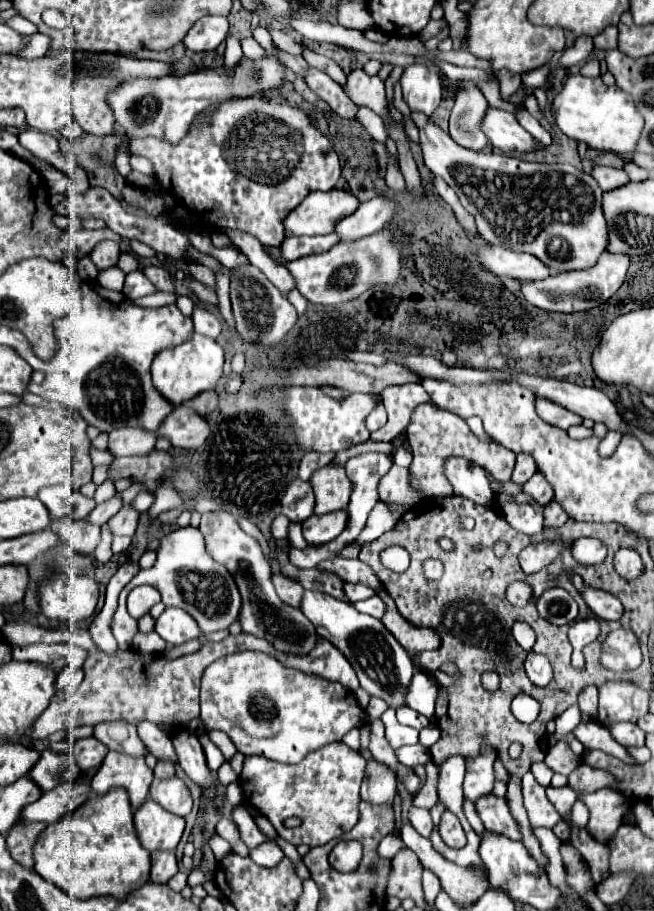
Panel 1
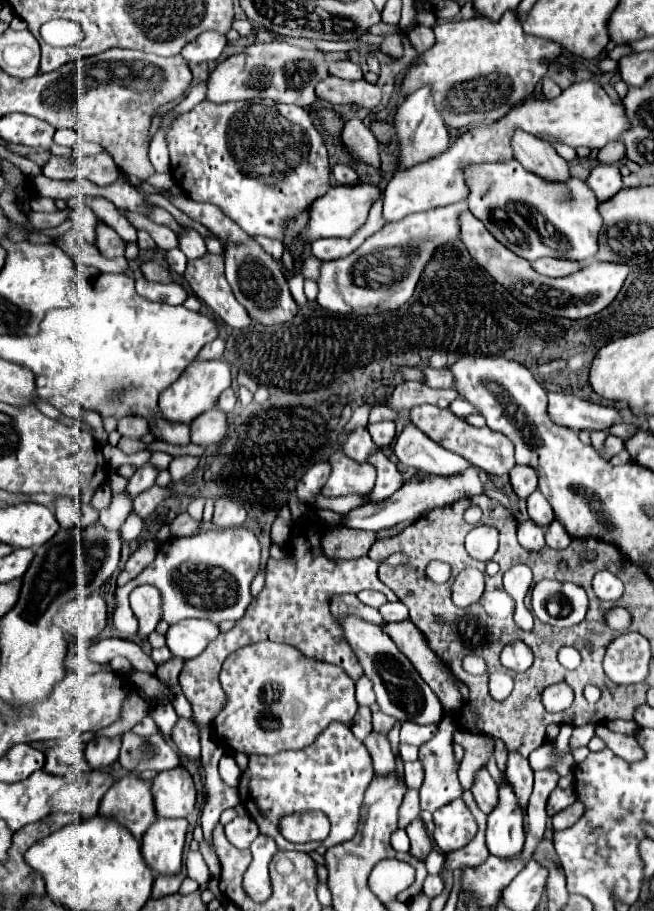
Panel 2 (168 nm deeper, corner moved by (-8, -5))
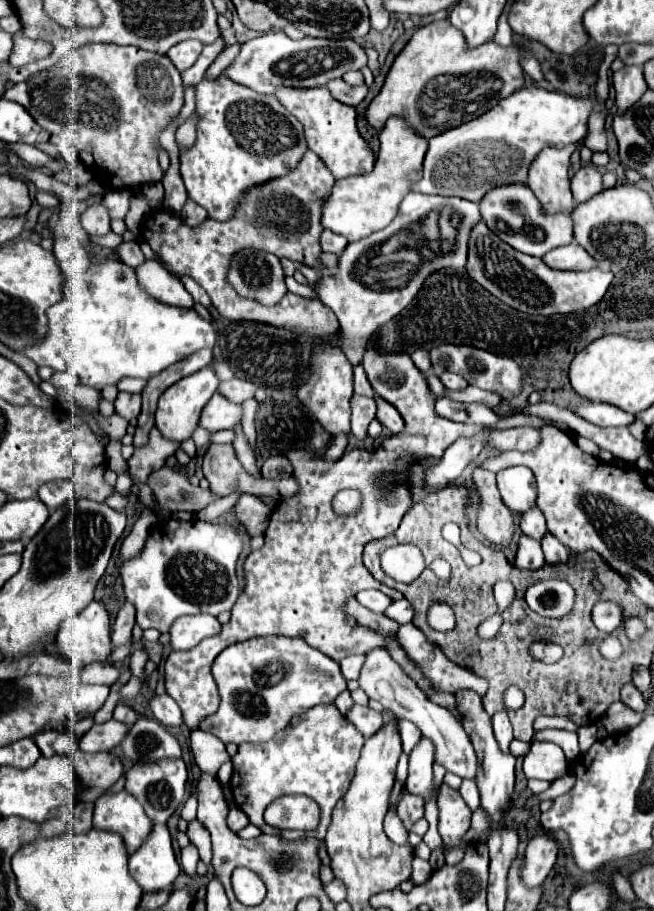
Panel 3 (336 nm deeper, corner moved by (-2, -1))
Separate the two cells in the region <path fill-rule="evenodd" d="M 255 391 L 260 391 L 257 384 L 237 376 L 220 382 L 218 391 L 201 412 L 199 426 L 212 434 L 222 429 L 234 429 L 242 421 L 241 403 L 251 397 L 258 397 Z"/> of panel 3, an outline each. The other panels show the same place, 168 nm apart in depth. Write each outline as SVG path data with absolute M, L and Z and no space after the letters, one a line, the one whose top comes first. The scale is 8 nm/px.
M234 376L231 380L220 382L218 390L226 399L239 404L251 399L251 397L258 397L258 393L255 393L255 391L260 391L257 384L237 378L237 376Z
M218 390L202 410L199 426L212 434L222 429L234 429L242 421L243 407L241 406L226 399Z

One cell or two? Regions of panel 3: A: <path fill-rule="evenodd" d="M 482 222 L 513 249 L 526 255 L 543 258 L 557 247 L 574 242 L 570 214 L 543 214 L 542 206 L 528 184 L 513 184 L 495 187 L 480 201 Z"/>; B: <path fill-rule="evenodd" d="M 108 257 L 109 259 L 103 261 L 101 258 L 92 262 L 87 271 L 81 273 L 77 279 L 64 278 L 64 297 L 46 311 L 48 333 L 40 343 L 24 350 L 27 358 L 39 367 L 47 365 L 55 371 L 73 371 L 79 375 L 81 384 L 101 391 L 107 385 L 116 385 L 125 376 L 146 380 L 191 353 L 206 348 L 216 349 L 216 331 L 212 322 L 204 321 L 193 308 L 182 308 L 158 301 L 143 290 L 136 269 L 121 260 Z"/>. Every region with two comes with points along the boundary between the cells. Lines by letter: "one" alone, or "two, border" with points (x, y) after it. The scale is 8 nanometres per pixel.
A: one
B: one

